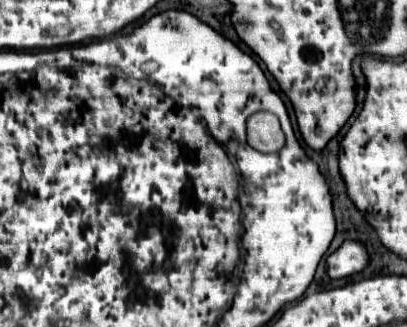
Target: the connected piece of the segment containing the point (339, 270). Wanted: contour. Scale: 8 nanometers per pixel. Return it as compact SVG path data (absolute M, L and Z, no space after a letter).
M344 241L328 259L328 275L332 279L342 279L342 277L350 277L354 273L360 273L362 269L366 269L370 263L368 251L364 247L364 243L360 241Z

